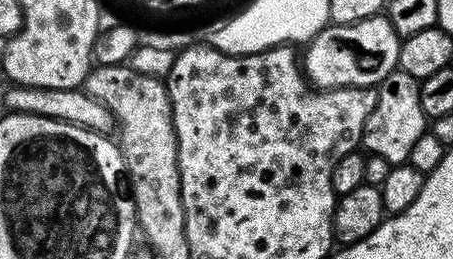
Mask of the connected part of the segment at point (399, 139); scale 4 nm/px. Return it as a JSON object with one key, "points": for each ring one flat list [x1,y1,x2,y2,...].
{"points":[[398,69,391,71,377,85,377,105,365,121,362,150,367,155,385,157,393,165,406,163,413,153,413,145,428,130,429,118,421,103,420,80,409,77,409,73]]}

